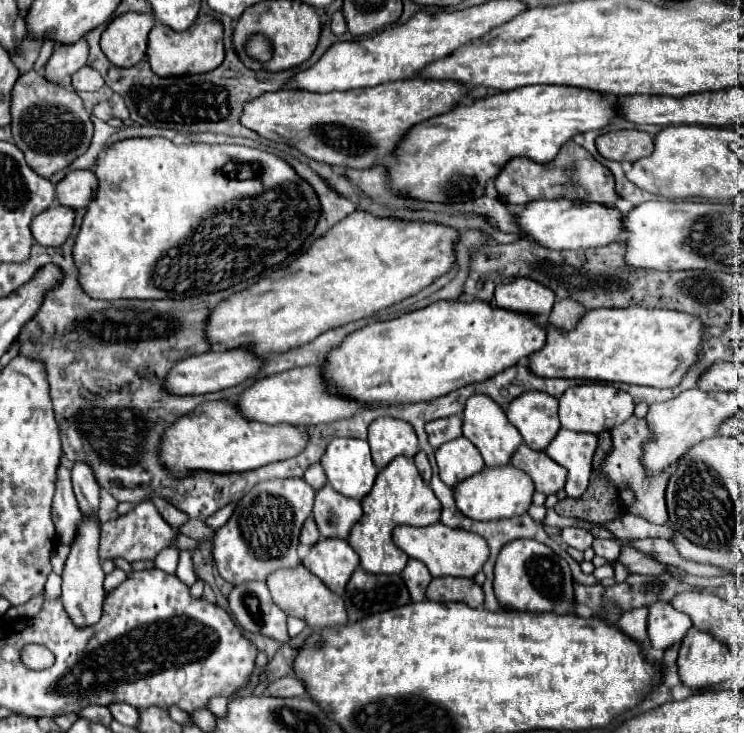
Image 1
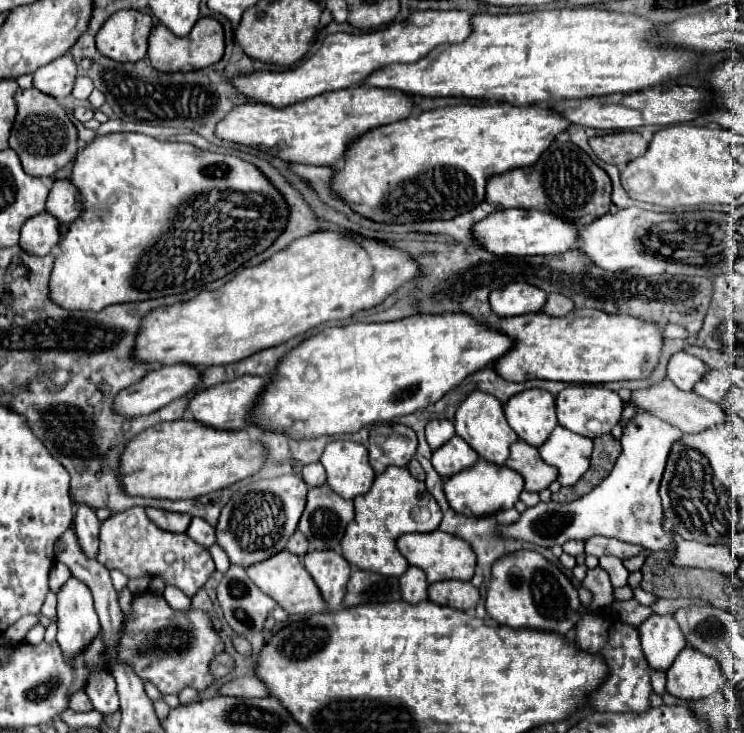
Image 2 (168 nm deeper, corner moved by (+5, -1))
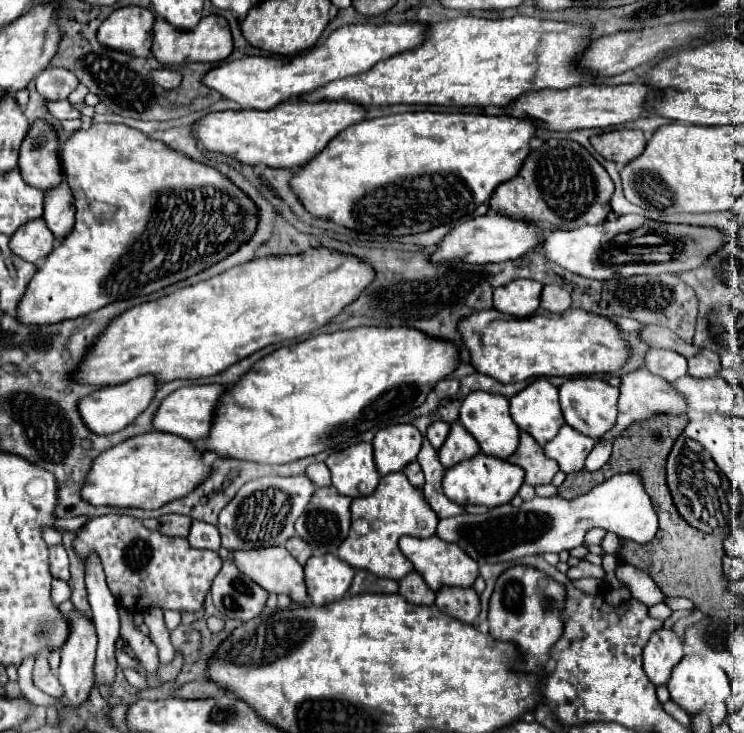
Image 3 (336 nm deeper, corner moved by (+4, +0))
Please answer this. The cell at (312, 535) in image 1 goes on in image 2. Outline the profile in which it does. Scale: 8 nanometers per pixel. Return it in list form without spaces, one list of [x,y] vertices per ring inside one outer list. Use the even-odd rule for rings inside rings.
[[[296,531],[296,533],[290,537],[286,549],[292,551],[292,553],[296,553],[298,557],[302,557],[302,555],[308,551],[308,539],[306,539],[306,535],[304,535],[302,531]]]

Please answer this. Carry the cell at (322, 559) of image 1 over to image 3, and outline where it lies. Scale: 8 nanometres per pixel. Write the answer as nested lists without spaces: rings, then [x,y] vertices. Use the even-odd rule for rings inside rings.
[[[333,554],[313,556],[305,566],[305,586],[309,600],[319,604],[329,604],[331,600],[341,600],[351,586],[355,570]]]

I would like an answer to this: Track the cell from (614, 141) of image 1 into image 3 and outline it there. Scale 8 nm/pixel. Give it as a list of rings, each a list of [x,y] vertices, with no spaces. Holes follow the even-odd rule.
[[[621,128],[621,130],[611,130],[611,132],[591,136],[589,142],[605,160],[627,164],[643,152],[647,138],[643,136],[641,130]]]

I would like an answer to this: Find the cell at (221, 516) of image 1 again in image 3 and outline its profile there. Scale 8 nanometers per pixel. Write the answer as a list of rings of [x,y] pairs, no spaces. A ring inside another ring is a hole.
[[[195,520],[195,522],[193,522],[191,532],[189,532],[187,540],[189,540],[189,544],[191,544],[193,548],[219,550],[219,546],[221,546],[221,538],[219,538],[217,526],[203,524],[203,522],[199,522],[199,520]]]

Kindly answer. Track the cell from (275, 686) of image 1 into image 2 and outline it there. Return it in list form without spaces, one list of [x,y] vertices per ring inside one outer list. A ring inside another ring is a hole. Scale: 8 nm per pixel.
[[[254,675],[232,679],[220,689],[222,695],[234,695],[234,697],[268,697],[268,687]]]

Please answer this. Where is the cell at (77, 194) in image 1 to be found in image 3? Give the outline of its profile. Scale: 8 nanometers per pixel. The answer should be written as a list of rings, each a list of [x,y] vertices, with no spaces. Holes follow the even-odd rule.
[[[61,182],[59,186],[45,192],[45,214],[43,214],[49,230],[55,234],[55,238],[65,238],[75,222],[75,206],[71,190],[67,188],[67,182]]]

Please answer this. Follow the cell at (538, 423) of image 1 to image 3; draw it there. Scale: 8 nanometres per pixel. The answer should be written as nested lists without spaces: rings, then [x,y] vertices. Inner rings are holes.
[[[537,378],[535,382],[531,382],[509,402],[515,424],[521,430],[529,432],[541,446],[553,440],[553,436],[565,424],[563,412],[559,408],[557,388],[545,378]]]

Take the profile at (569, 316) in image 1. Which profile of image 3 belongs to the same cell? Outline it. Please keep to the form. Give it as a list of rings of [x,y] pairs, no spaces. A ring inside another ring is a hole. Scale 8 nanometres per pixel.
[[[543,286],[541,306],[549,312],[565,312],[571,306],[571,294],[561,286]]]

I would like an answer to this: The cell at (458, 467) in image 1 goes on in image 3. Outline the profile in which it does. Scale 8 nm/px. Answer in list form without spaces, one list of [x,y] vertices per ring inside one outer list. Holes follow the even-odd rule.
[[[453,422],[451,432],[439,450],[439,458],[441,458],[441,464],[445,468],[451,468],[451,466],[459,464],[461,460],[473,458],[479,450],[481,448],[475,442],[475,438],[459,422]]]

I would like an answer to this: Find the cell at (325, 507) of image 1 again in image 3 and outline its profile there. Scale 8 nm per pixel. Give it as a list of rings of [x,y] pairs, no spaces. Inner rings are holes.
[[[333,486],[327,488],[319,488],[315,492],[315,496],[311,498],[311,502],[307,504],[305,512],[299,516],[299,520],[295,522],[295,530],[297,536],[303,538],[311,550],[313,556],[319,554],[337,554],[339,544],[347,538],[349,534],[349,524],[351,524],[351,514],[349,514],[349,506],[351,506],[351,498],[339,494]]]

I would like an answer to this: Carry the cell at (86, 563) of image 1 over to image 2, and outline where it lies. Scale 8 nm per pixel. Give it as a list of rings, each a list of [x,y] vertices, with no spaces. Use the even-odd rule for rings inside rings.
[[[70,577],[58,591],[58,643],[72,659],[78,655],[100,631],[98,615],[90,587],[76,577]]]

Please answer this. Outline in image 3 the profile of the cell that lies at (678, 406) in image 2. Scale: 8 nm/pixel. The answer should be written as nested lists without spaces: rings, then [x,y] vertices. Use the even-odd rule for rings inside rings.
[[[637,368],[633,372],[623,374],[619,390],[621,390],[621,394],[619,394],[619,416],[617,416],[615,426],[599,438],[603,442],[613,442],[615,436],[619,436],[629,424],[645,420],[647,416],[653,416],[653,414],[659,414],[659,412],[687,414],[687,406],[683,404],[683,400],[679,400],[679,396],[675,396],[675,392],[671,392],[669,382],[659,378],[659,376],[651,376],[651,372],[647,374],[647,368]]]

